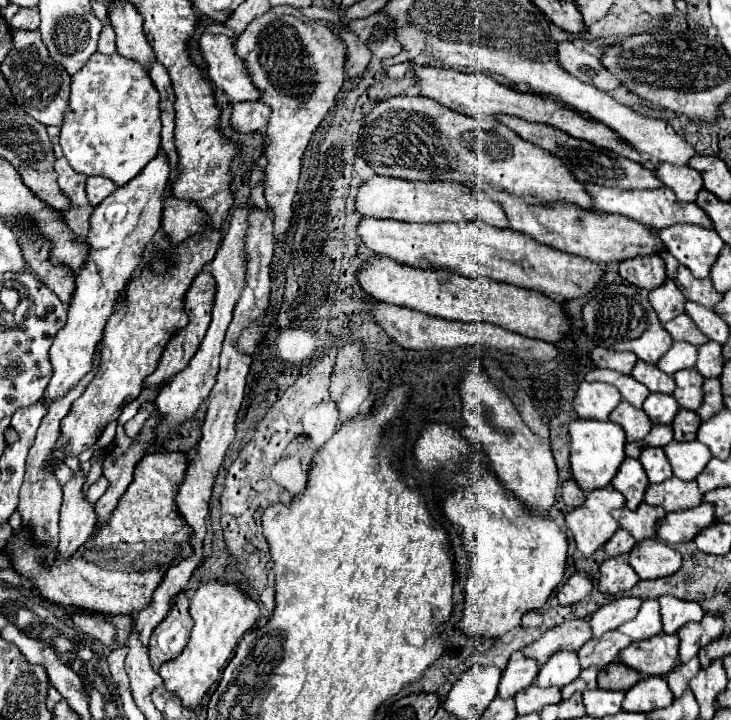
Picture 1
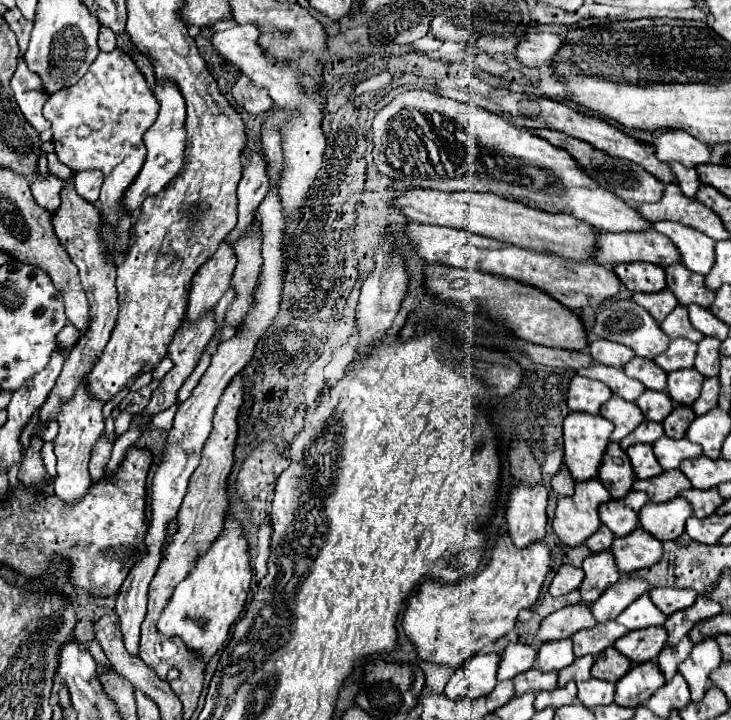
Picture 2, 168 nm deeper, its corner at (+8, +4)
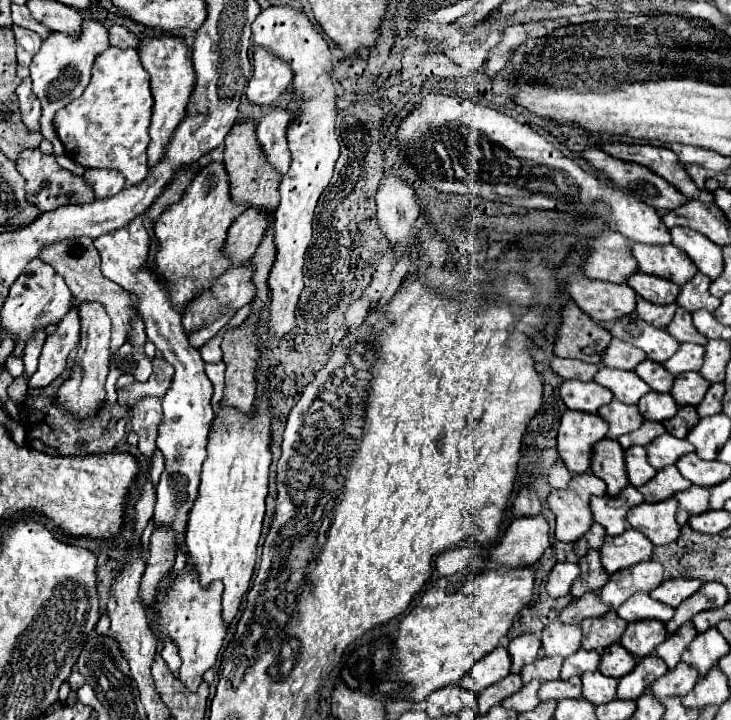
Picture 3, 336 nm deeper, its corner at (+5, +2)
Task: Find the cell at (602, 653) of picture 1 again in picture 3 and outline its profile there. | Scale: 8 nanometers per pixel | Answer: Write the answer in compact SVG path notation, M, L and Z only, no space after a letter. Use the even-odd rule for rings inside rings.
M607 611L607 615L597 619L585 619L581 623L583 629L583 641L581 647L585 651L603 651L613 643L619 643L627 623L619 619L615 611Z

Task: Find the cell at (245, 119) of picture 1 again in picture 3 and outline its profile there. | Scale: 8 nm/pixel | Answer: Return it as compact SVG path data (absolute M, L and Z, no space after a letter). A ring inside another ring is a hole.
M257 49L253 53L253 75L247 83L245 97L253 105L273 105L291 83L291 69L269 51Z

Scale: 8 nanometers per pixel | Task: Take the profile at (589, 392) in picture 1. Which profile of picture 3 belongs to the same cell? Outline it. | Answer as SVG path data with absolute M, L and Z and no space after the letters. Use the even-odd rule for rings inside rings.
M569 379L561 385L561 397L569 409L575 411L585 411L585 413L597 413L599 407L611 403L613 393L607 387L597 385L595 381L583 383Z

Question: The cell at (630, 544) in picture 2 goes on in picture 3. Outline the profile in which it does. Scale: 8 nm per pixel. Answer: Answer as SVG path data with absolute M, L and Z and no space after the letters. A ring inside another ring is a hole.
M629 527L625 533L617 537L605 539L605 545L599 549L601 551L601 563L609 575L633 567L637 563L649 561L653 555L653 543L643 537L641 531Z

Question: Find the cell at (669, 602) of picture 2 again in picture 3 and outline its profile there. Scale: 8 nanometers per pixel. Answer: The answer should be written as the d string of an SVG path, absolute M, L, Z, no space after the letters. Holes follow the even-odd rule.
M665 579L655 591L651 591L651 599L661 601L673 609L677 609L687 597L691 597L695 591L699 591L701 581L699 579Z

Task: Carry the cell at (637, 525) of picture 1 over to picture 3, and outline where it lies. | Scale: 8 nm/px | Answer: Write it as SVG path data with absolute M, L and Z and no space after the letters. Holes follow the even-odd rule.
M627 485L617 497L603 495L591 499L593 519L605 527L607 535L619 535L627 529L627 513L643 501L643 495L633 485Z

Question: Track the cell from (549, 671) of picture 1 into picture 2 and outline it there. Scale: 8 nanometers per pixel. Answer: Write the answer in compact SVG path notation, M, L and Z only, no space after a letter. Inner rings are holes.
M558 639L540 645L534 667L540 671L560 671L562 667L568 667L572 661L572 639Z

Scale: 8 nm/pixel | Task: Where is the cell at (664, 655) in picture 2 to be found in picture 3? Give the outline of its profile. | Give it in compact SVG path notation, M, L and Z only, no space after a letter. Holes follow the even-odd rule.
M685 623L683 627L679 627L679 631L675 635L665 639L655 651L667 663L667 667L673 669L681 661L681 653L689 647L689 643L695 639L695 635L697 635L697 631L695 631L693 623Z

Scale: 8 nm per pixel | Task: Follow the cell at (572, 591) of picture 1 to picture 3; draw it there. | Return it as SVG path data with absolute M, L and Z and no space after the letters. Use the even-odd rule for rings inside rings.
M557 563L545 583L545 589L551 597L565 597L571 593L573 581L579 577L577 563Z

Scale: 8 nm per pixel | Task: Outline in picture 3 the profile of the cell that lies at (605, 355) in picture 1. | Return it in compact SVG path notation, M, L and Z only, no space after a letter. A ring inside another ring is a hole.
M611 339L607 351L603 351L603 365L607 367L615 367L615 369L635 369L639 365L639 361L643 361L647 355L625 343L625 341L619 341L619 339Z

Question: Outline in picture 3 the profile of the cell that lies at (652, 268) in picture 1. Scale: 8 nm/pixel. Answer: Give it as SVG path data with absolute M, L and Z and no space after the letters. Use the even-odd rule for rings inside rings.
M635 271L627 277L627 285L635 289L637 295L641 295L643 299L657 303L657 305L665 305L665 303L673 303L679 295L679 287L675 283L671 283L669 279L661 279L657 275L645 275L641 271Z

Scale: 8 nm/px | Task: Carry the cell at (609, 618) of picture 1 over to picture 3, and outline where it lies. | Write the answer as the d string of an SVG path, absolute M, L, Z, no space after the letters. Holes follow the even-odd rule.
M655 561L639 563L637 567L627 567L611 575L607 587L601 589L601 601L615 611L637 591L651 593L655 587L659 587L659 583L663 583L663 579L663 567Z

